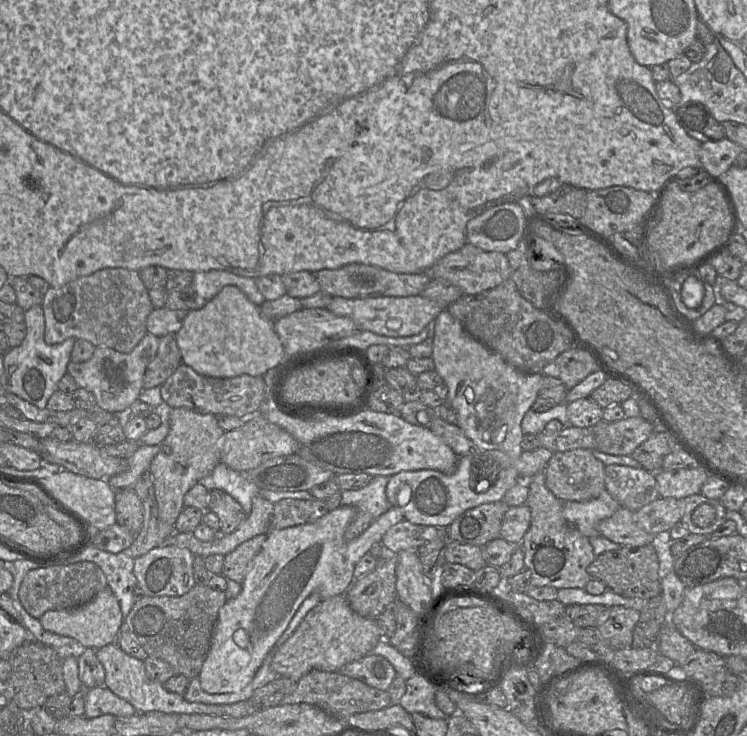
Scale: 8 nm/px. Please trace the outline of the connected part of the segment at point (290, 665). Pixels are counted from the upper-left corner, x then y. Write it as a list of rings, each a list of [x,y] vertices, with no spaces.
[[[345,595],[321,600],[311,609],[293,635],[278,649],[272,668],[278,677],[299,680],[312,670],[337,672],[344,665],[371,654],[381,639],[376,620],[354,612]]]

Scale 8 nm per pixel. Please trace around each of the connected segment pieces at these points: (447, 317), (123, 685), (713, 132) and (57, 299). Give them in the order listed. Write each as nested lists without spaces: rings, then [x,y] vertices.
[[[447,309],[435,318],[432,356],[435,371],[448,386],[448,400],[458,413],[457,425],[466,437],[482,450],[500,450],[511,460],[516,460],[522,453],[521,440],[523,432],[521,421],[525,413],[539,396],[542,373],[524,373],[509,363],[499,354],[487,348],[472,337]]]
[[[116,642],[95,650],[95,654],[105,670],[104,685],[115,695],[130,703],[137,713],[160,711],[176,714],[209,714],[218,717],[239,718],[255,713],[257,707],[250,699],[234,704],[214,705],[188,702],[183,696],[168,691],[163,684],[153,681],[147,674],[144,661],[125,653]]]
[[[688,101],[677,105],[675,112],[683,129],[702,143],[726,137],[722,123],[718,122],[708,108],[700,102]]]
[[[104,268],[60,287],[49,286],[43,294],[41,307],[45,322],[44,340],[48,345],[72,337],[121,353],[130,353],[148,333],[146,321],[154,309],[149,290],[138,271],[126,268]]]

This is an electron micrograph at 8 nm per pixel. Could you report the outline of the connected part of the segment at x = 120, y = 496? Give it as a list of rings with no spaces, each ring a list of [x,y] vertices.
[[[134,489],[116,490],[115,513],[117,524],[137,535],[143,523],[143,506]]]

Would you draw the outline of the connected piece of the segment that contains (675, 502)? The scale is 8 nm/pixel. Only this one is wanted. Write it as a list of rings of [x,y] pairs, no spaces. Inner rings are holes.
[[[658,497],[634,512],[634,520],[646,532],[664,536],[683,515],[683,499]]]

